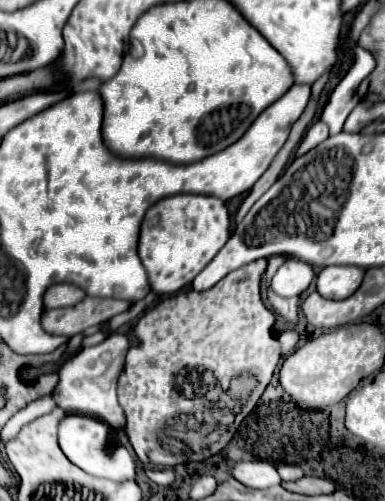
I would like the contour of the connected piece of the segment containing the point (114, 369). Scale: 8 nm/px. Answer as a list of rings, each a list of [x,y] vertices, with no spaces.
[[[112,333],[100,345],[84,347],[78,355],[68,359],[60,369],[60,383],[54,389],[54,399],[58,407],[70,413],[84,413],[108,421],[110,427],[124,425],[124,413],[116,401],[116,381],[124,369],[124,357],[130,349],[126,335]]]

